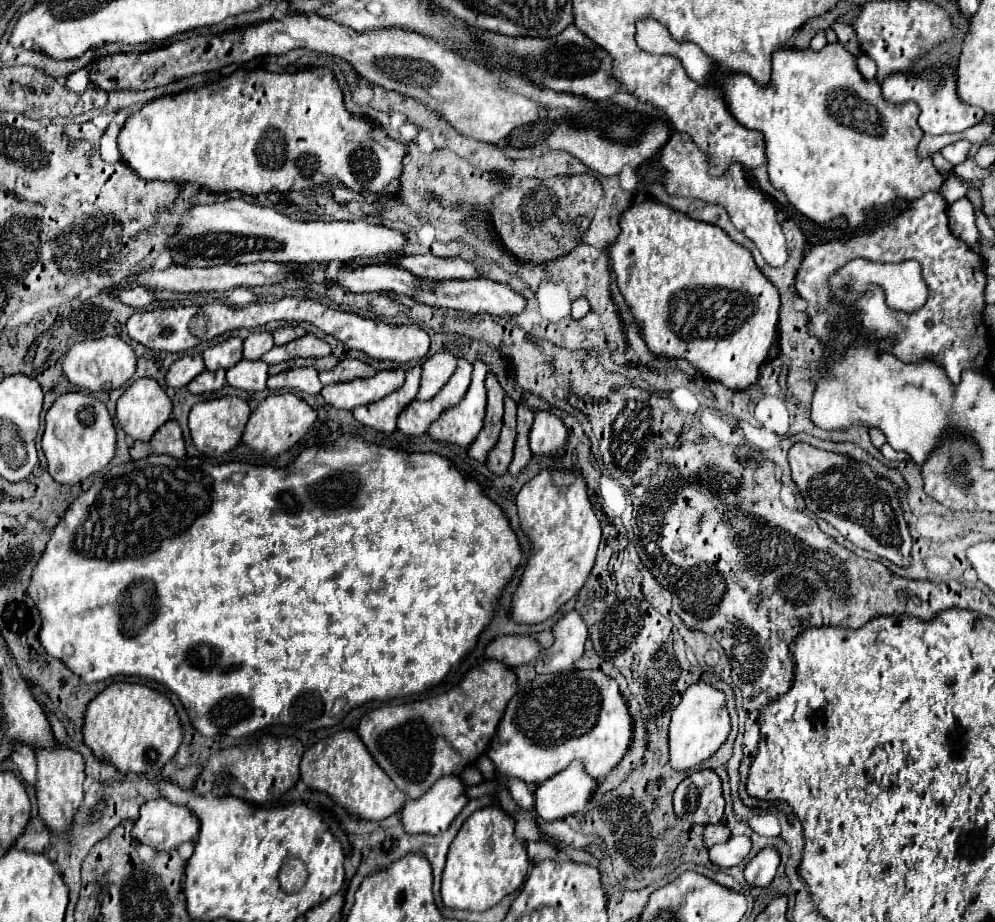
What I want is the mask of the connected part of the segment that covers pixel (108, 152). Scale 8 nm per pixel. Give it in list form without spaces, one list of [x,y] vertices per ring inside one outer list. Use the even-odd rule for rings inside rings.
[[[119,110],[117,116],[107,126],[105,134],[101,136],[101,156],[103,156],[105,162],[119,162],[121,160],[121,152],[119,152],[119,146],[117,146],[117,136],[119,136],[125,120],[127,120],[127,112]]]

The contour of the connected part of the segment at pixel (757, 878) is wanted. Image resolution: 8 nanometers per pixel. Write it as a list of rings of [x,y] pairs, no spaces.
[[[765,848],[755,858],[751,858],[747,862],[747,866],[743,870],[743,876],[745,876],[747,884],[765,888],[775,878],[777,866],[779,866],[779,854],[777,854],[777,850],[775,848]]]

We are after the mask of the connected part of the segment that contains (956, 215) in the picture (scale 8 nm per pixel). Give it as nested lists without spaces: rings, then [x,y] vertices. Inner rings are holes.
[[[967,196],[955,200],[949,208],[947,208],[947,216],[951,222],[951,230],[957,238],[961,238],[963,242],[967,242],[971,248],[975,246],[973,242],[973,224],[975,224],[975,210],[973,204]]]

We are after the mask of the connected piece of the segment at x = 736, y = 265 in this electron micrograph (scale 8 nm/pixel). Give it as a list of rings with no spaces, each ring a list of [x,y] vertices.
[[[653,198],[625,210],[621,216],[621,234],[609,250],[619,290],[653,356],[683,358],[707,378],[731,390],[749,388],[759,378],[759,368],[767,360],[771,344],[777,338],[779,294],[765,274],[757,270],[749,250],[733,242],[719,226],[693,220]]]

